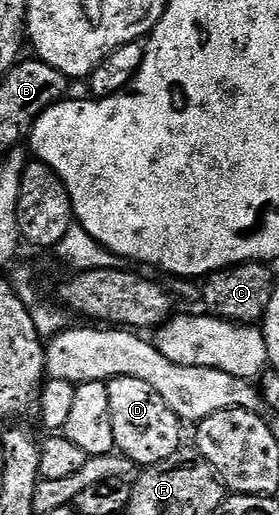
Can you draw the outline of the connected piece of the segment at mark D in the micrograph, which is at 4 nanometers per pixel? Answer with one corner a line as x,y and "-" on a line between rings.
120,376
111,378
106,387
108,404
112,404
112,436
117,453
130,459
135,467
145,468
160,464
160,460
168,460
168,456
183,449
184,423
172,408
168,408
164,396
160,396
152,384
136,380
136,376

